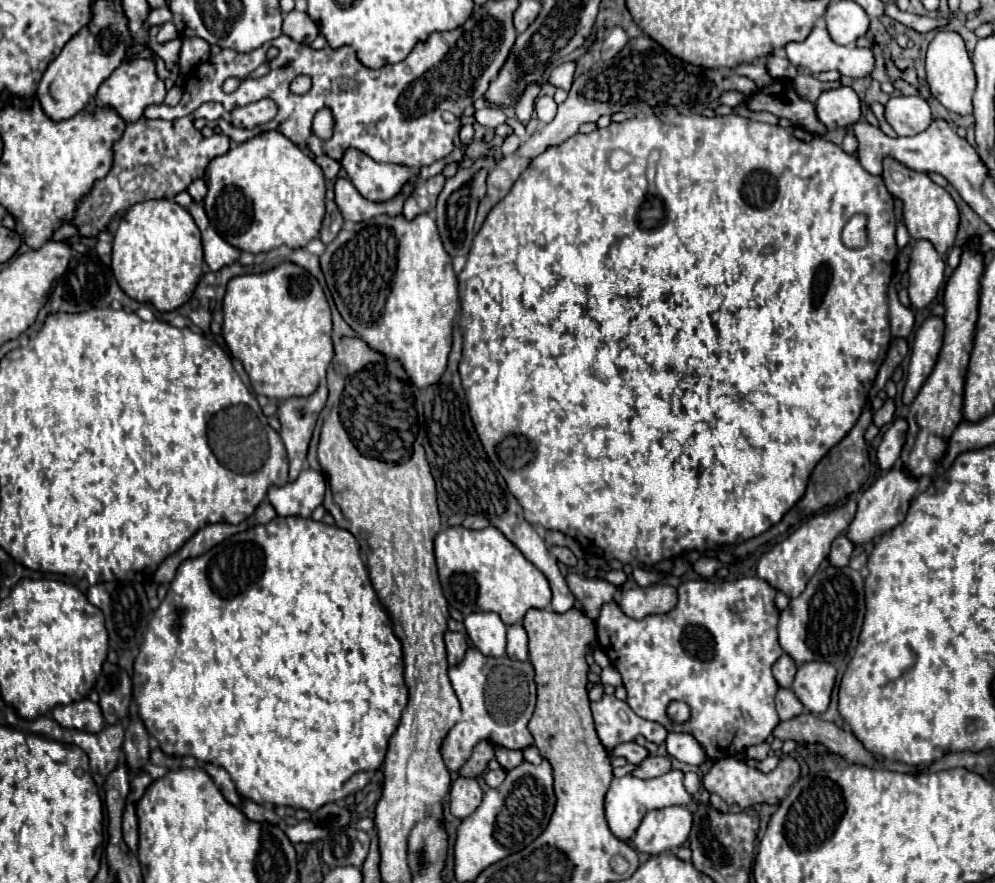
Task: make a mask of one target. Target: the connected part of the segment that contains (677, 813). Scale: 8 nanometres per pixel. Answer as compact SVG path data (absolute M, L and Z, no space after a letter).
M672 805L646 813L634 835L634 847L642 853L656 855L680 847L690 833L692 817L686 807Z

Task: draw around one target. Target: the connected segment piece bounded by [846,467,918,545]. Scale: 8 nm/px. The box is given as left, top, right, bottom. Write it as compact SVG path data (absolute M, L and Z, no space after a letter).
M894 467L888 473L880 475L878 481L864 491L864 495L858 501L858 511L854 521L850 523L850 527L846 529L846 537L854 543L854 545L866 545L870 541L874 541L876 537L882 537L884 533L888 533L890 529L894 529L896 525L900 525L908 513L908 507L914 499L914 493L918 489L918 481L912 479L908 473L904 473L902 469Z

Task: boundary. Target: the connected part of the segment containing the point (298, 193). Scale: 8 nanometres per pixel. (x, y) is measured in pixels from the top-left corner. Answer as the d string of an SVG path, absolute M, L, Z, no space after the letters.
M278 131L260 133L210 161L204 181L208 185L204 209L210 225L240 251L256 255L282 245L300 249L318 237L326 193L322 169Z

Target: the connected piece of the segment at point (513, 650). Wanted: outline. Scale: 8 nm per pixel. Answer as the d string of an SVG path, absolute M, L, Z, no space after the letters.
M522 623L508 627L506 655L514 661L526 661L528 659L528 637L526 637Z

